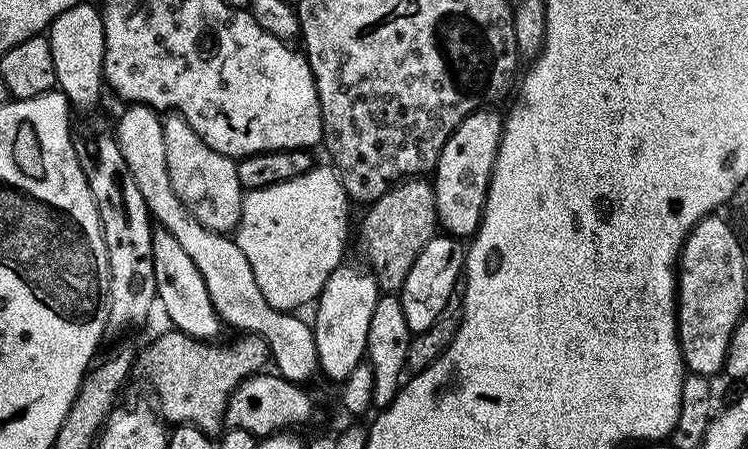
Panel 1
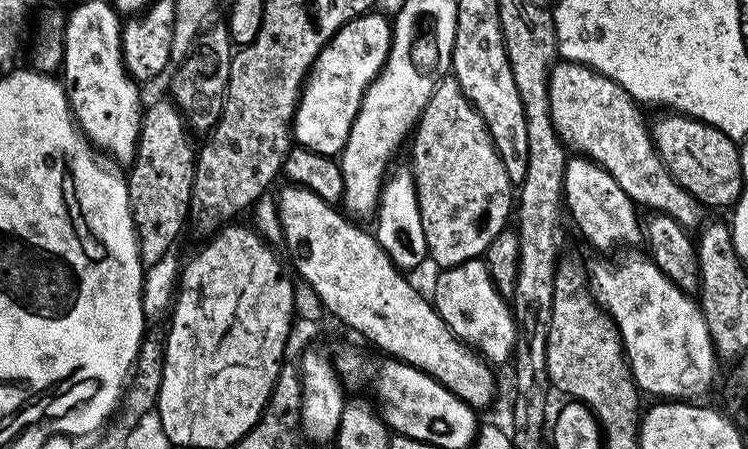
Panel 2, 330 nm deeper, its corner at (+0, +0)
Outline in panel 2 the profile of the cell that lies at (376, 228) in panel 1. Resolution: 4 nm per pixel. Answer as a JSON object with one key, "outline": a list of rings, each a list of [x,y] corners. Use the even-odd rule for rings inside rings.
{"outline":[[[448,74],[435,81],[430,98],[416,121],[410,137],[411,144],[410,169],[416,184],[418,210],[421,212],[422,229],[431,263],[436,263],[437,269],[443,270],[483,257],[490,242],[498,238],[503,228],[509,227],[514,212],[514,185],[506,174],[506,166],[490,138],[482,114],[478,114],[466,94],[462,94],[462,86],[458,86],[455,76]]]}

